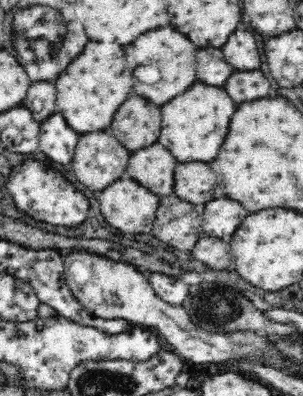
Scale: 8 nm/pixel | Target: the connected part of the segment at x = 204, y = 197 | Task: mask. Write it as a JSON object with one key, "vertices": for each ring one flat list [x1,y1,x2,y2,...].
{"vertices":[[188,162,176,166,174,174,174,192,178,198,199,207,212,200,214,188,218,184,216,172,204,162]]}

